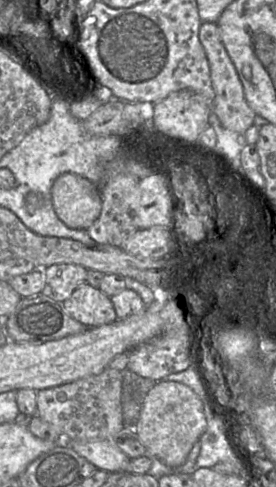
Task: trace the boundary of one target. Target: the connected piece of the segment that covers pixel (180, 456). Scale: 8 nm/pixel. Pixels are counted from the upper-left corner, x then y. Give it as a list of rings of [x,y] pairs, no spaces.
[[[158,381],[144,397],[139,419],[134,429],[147,452],[165,465],[182,465],[207,426],[203,402],[187,385],[175,381]]]

